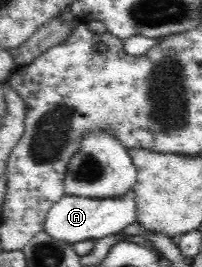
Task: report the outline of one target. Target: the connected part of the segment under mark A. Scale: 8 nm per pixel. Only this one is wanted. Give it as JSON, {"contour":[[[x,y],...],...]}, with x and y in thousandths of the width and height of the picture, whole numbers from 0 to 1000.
{"contour":[[[644,704],[604,734],[515,734],[515,742],[446,742],[441,734],[347,734],[322,727],[272,757],[238,790],[218,869],[233,869],[267,899],[376,914],[416,899],[485,899],[545,880],[574,880],[644,839],[673,835],[673,730]]]}

